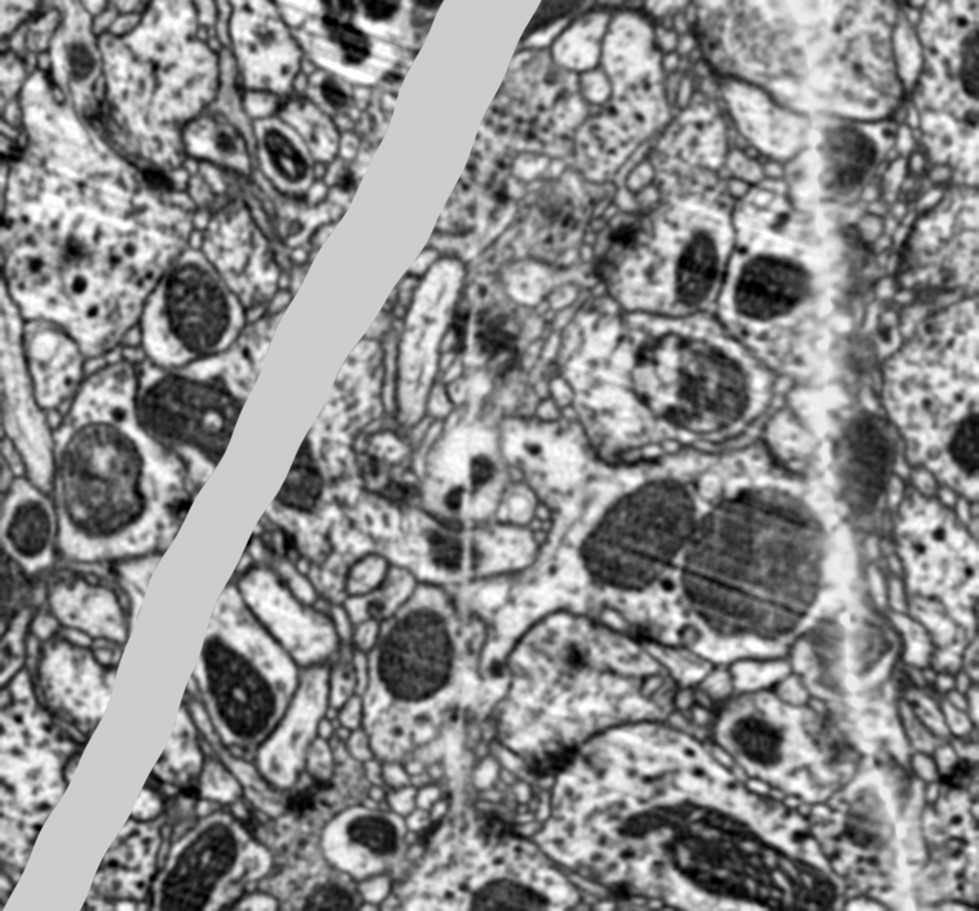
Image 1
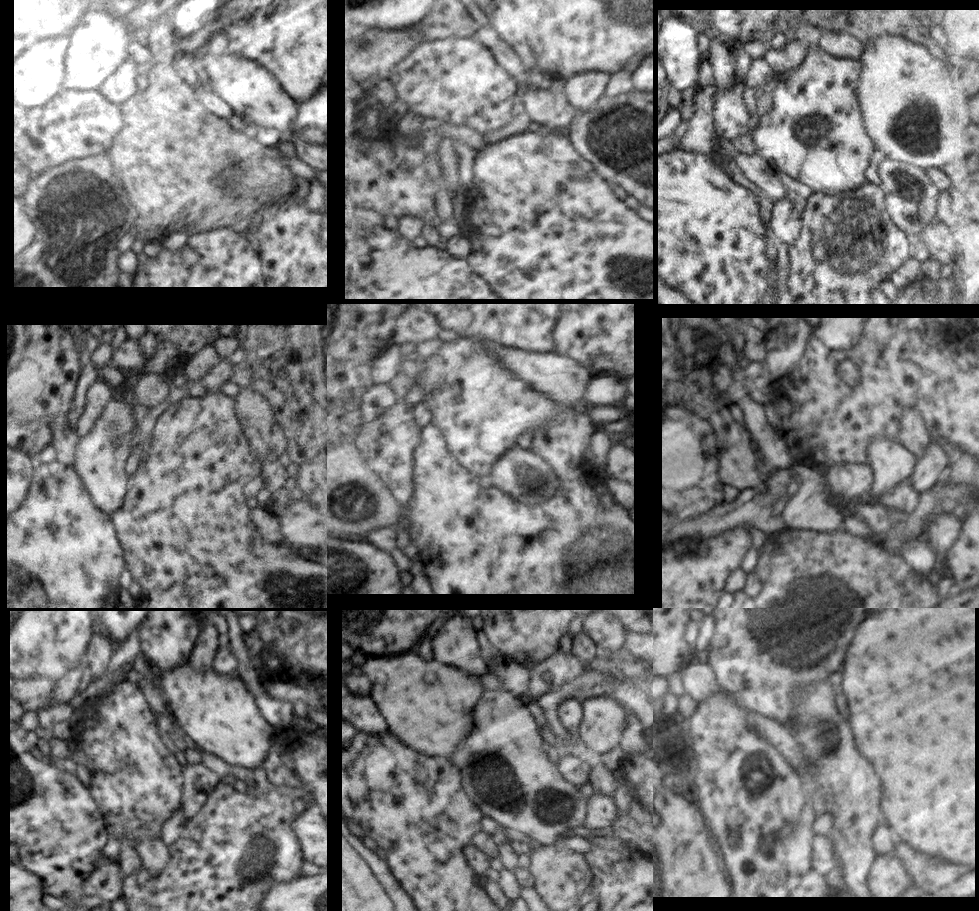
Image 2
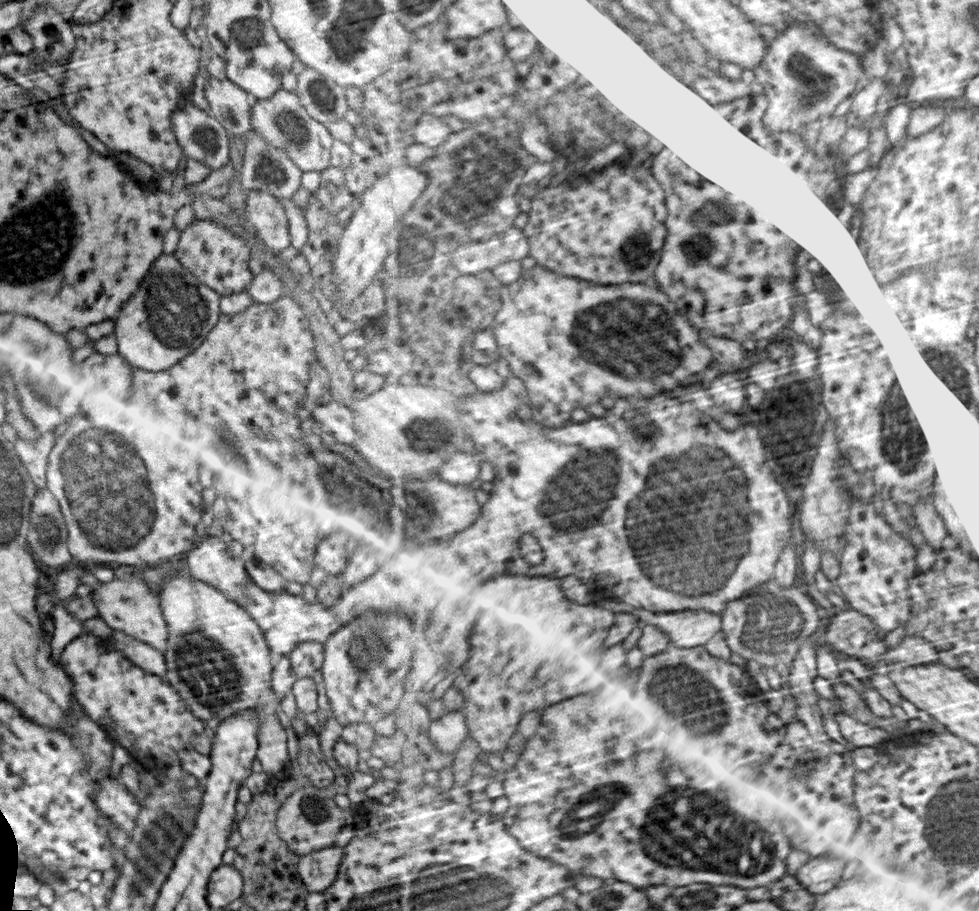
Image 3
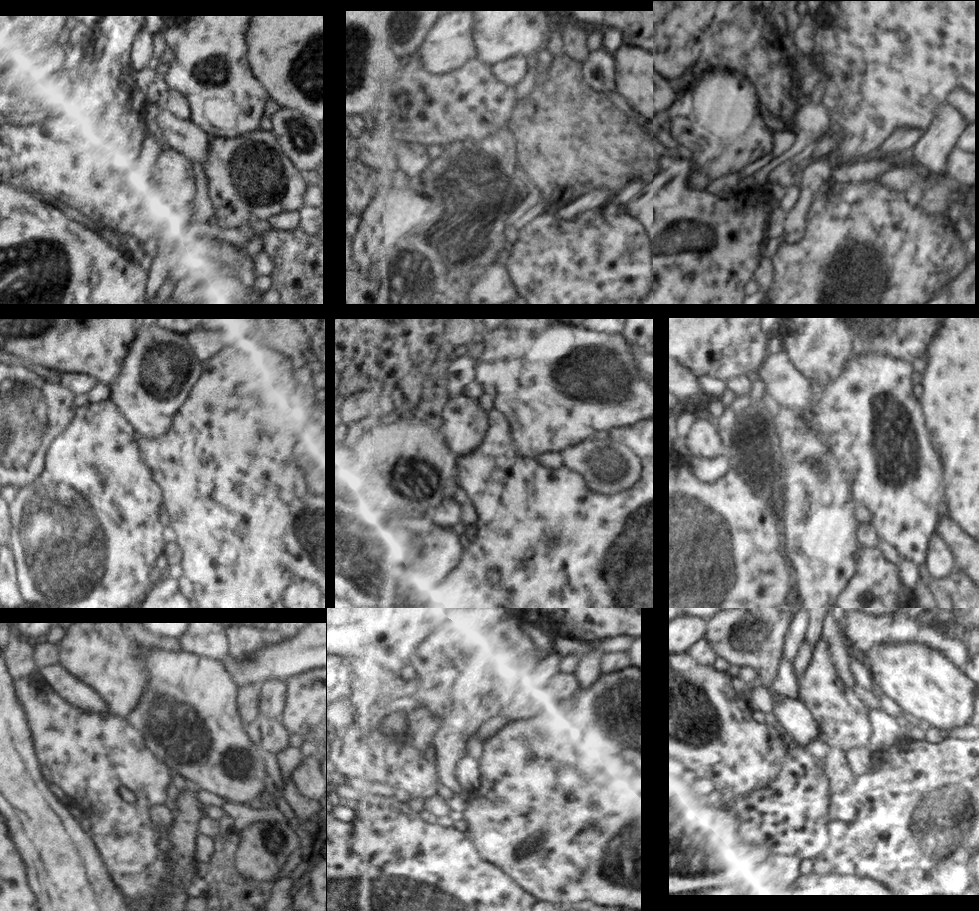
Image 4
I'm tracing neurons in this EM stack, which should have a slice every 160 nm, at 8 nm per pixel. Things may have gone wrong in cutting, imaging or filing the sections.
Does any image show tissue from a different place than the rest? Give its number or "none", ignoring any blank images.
none

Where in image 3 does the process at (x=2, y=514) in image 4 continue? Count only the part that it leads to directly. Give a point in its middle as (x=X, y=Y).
(x=32, y=454)

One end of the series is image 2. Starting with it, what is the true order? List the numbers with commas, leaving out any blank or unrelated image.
2, 4, 3, 1

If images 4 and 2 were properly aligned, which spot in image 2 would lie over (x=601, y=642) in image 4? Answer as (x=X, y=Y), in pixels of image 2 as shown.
(x=594, y=73)

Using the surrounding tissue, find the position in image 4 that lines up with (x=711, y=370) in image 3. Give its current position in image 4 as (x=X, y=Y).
(x=686, y=412)

